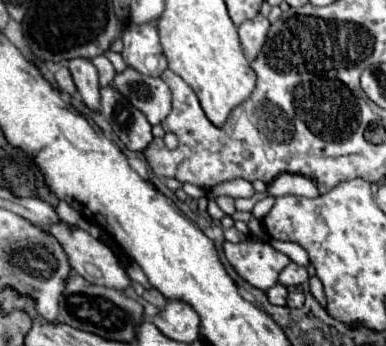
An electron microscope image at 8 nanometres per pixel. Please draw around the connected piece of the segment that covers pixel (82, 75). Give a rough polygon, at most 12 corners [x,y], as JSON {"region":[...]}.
{"region":[[88,58],[66,60],[84,104],[98,110],[98,72]]}

